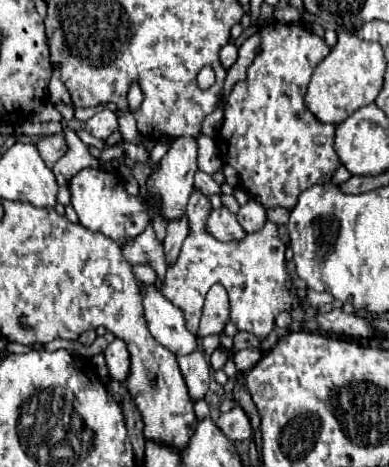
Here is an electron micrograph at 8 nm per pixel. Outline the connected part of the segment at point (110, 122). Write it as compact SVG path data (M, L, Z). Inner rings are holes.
M101 109L97 111L87 123L85 123L85 131L91 133L93 137L97 139L107 139L111 133L119 131L119 125L117 125L117 115L111 111L111 109Z

